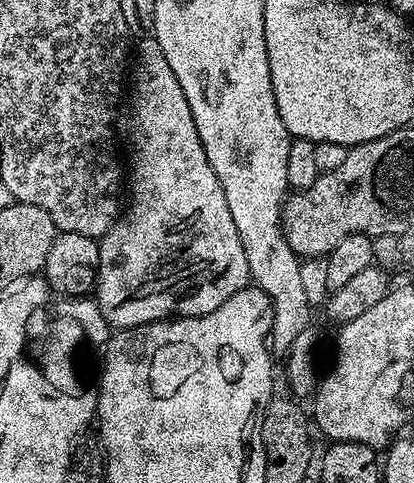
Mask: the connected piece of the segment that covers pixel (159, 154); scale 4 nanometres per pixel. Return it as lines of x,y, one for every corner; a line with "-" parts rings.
155,37
141,38
139,43
140,48
137,51
135,48
134,66
130,71
130,94
118,119
119,134
123,142
124,139
128,142
128,155
132,158
132,200
129,203
127,200
116,224
104,234
103,239
99,240
100,265
96,268
94,288
94,302
100,306
102,317
112,329
127,329
147,323
157,323
160,319
173,317
185,319
214,313
214,309
218,309
222,301
234,297
234,293
238,293
250,283
246,249
242,249
242,237
238,237
234,217
230,217
230,205
226,205
226,193
222,193
222,185
218,185
218,177
214,177
214,169
210,169
210,161
206,161
206,149
202,149
202,137
198,137
198,125
194,125
194,113
190,113
190,101
186,101
186,93
182,93
182,85
178,85
178,77
174,77
174,69
170,69
170,64
166,62
166,57
162,53
162,45
158,45

